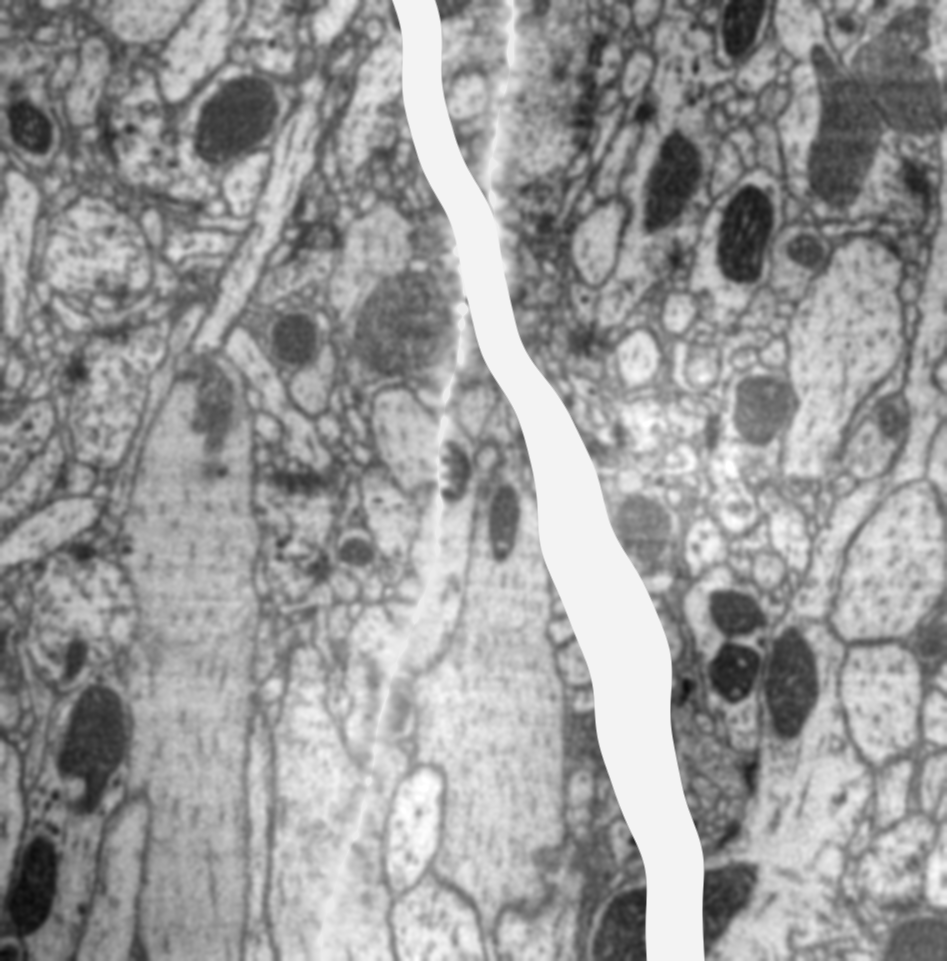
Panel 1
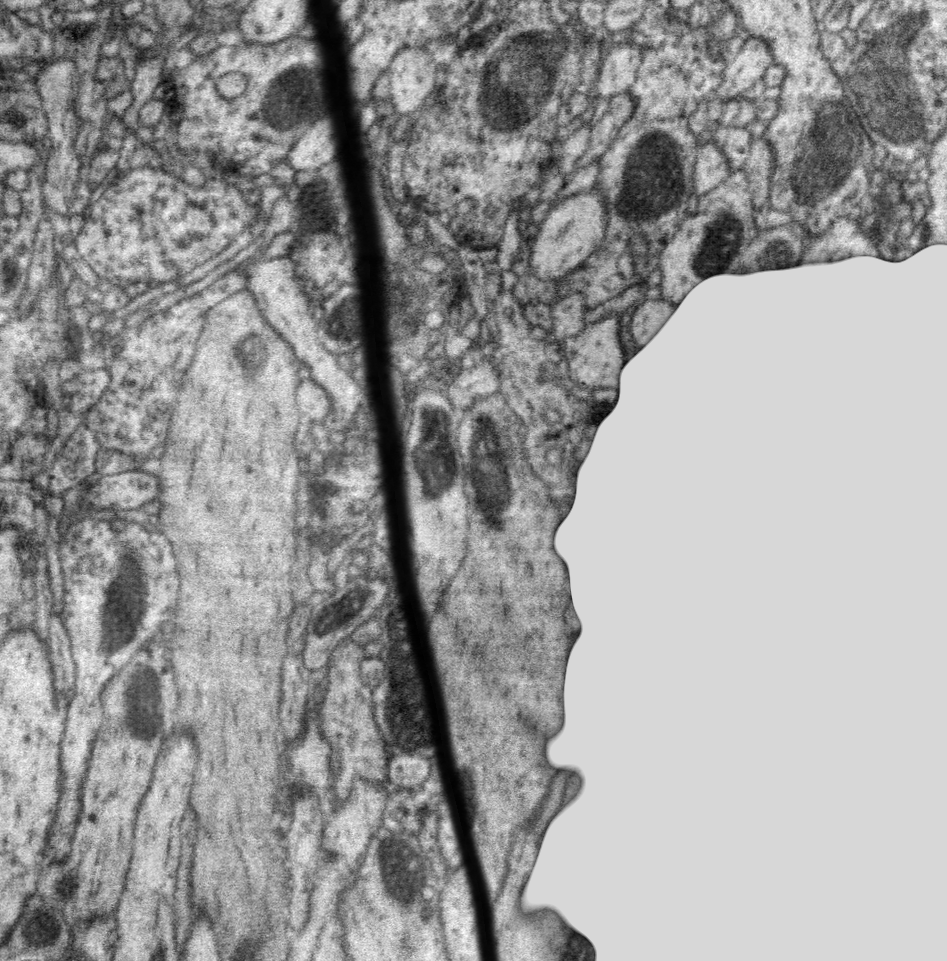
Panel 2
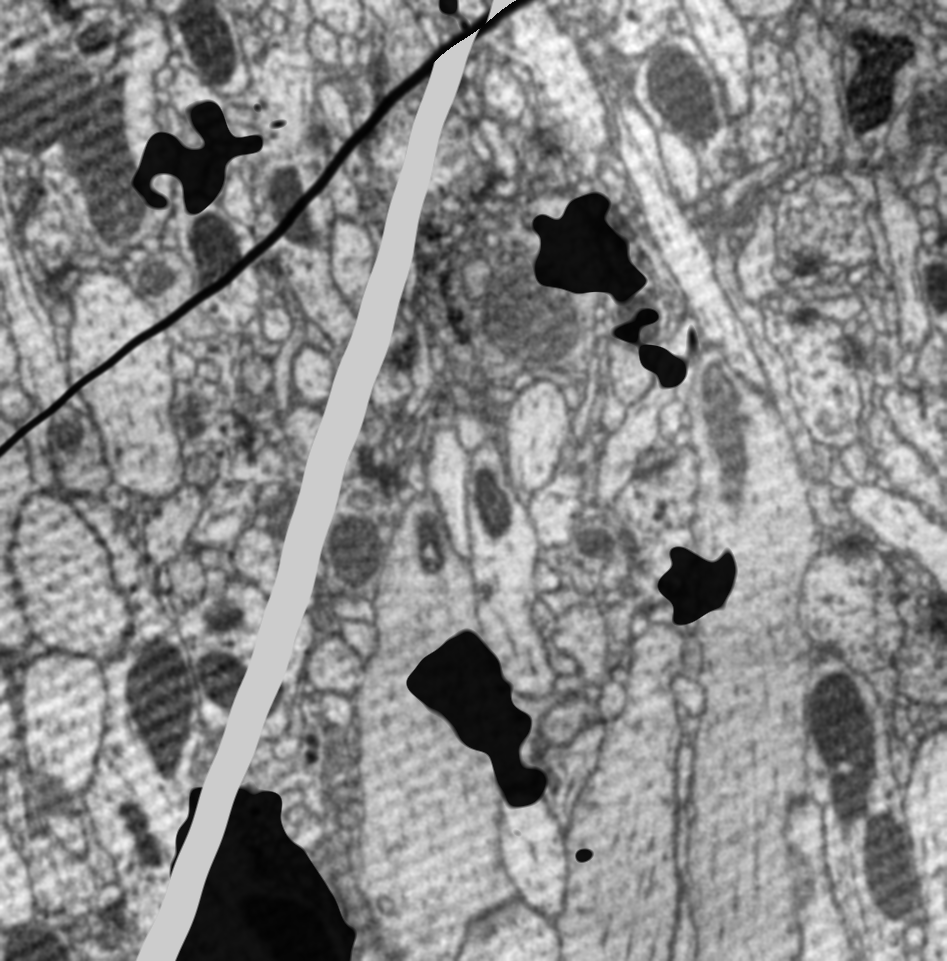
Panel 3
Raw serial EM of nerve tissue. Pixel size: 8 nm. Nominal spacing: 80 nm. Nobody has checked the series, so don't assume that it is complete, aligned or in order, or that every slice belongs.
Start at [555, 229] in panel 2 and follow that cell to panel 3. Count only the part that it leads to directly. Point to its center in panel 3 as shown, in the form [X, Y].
[352, 251]

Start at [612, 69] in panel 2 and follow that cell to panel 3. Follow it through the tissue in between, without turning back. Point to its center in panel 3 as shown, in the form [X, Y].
[337, 108]

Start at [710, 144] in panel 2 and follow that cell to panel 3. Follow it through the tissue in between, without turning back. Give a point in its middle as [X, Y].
[236, 200]

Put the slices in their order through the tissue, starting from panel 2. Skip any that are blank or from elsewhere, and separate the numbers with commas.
2, 1, 3

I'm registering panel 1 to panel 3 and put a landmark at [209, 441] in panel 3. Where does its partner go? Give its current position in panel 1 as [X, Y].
[746, 434]

